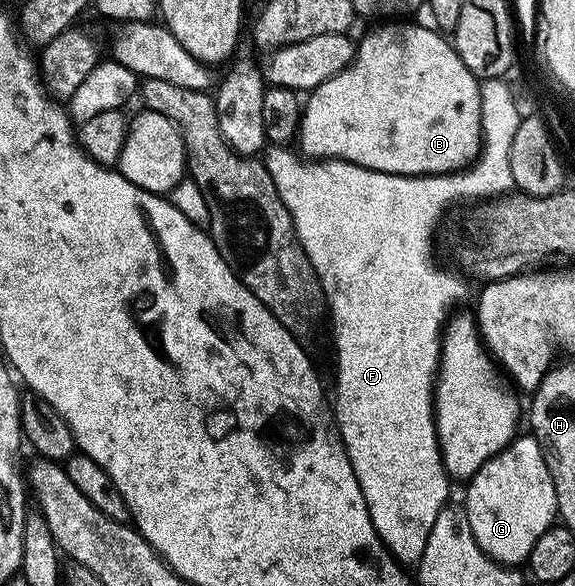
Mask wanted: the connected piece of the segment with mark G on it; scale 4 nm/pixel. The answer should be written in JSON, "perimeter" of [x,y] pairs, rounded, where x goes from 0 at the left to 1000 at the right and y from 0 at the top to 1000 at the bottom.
{"perimeter":[[[925,742],[901,744],[866,780],[857,780],[814,823],[816,850],[805,860],[833,933],[856,957],[880,968],[911,966],[930,927],[970,894],[969,846],[951,804],[941,758]]]}

